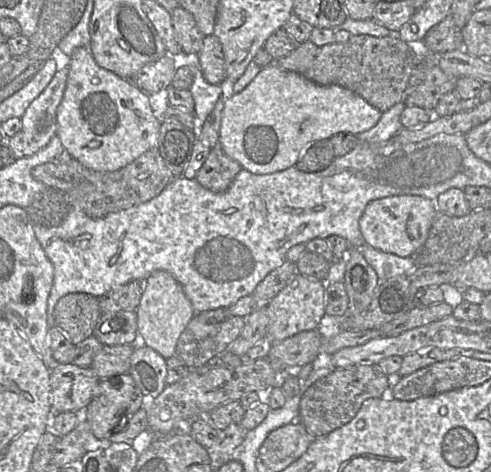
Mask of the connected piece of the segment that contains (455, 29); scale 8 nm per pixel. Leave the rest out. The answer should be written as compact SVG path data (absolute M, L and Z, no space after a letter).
M450 14L428 30L422 39L433 52L463 50L462 28L459 28Z

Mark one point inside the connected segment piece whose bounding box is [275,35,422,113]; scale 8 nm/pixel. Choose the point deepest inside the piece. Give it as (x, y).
(378, 69)

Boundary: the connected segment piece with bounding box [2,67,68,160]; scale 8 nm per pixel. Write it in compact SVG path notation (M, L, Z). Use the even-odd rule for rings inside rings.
M68 67L59 70L21 117L22 127L6 145L15 160L29 157L44 148L57 135L57 108L66 88Z

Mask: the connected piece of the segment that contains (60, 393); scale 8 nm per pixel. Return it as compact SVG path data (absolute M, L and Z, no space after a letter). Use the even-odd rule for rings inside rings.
M58 364L50 371L52 414L82 413L96 393L100 379L93 370L75 364Z

